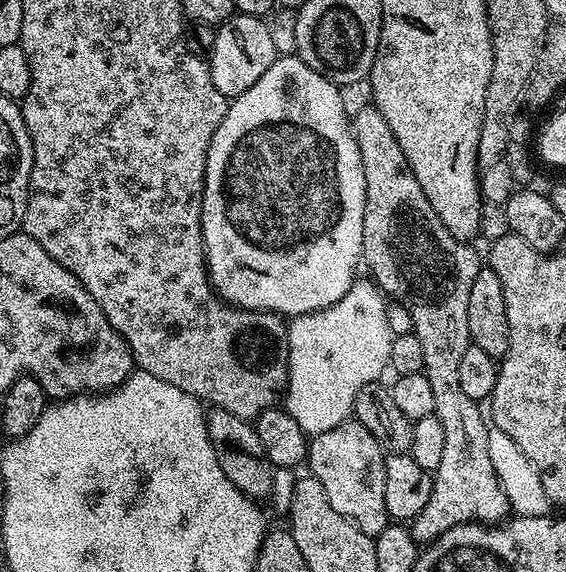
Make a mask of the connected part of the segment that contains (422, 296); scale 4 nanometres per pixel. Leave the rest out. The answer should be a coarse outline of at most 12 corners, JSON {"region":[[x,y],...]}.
{"region":[[374,106],[361,260],[413,314],[445,451],[409,524],[426,546],[511,512],[461,390],[481,256],[453,238]]}

